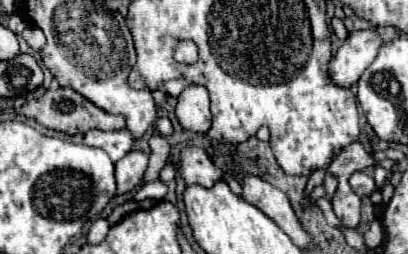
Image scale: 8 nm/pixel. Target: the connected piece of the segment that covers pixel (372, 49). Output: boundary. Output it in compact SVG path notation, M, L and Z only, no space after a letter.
M362 29L352 33L336 51L334 61L330 63L332 81L340 83L342 87L354 85L364 69L378 57L382 45L384 43L378 29Z

